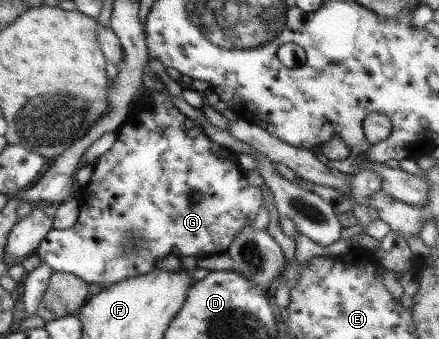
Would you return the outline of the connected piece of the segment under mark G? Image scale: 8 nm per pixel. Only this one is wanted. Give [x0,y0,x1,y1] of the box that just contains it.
[33,92,262,287]

